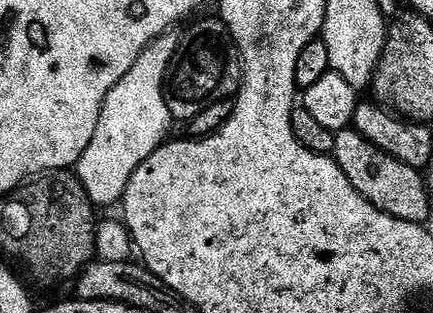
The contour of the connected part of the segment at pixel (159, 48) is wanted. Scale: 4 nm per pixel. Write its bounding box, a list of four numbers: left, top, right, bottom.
[75,32,178,207]

